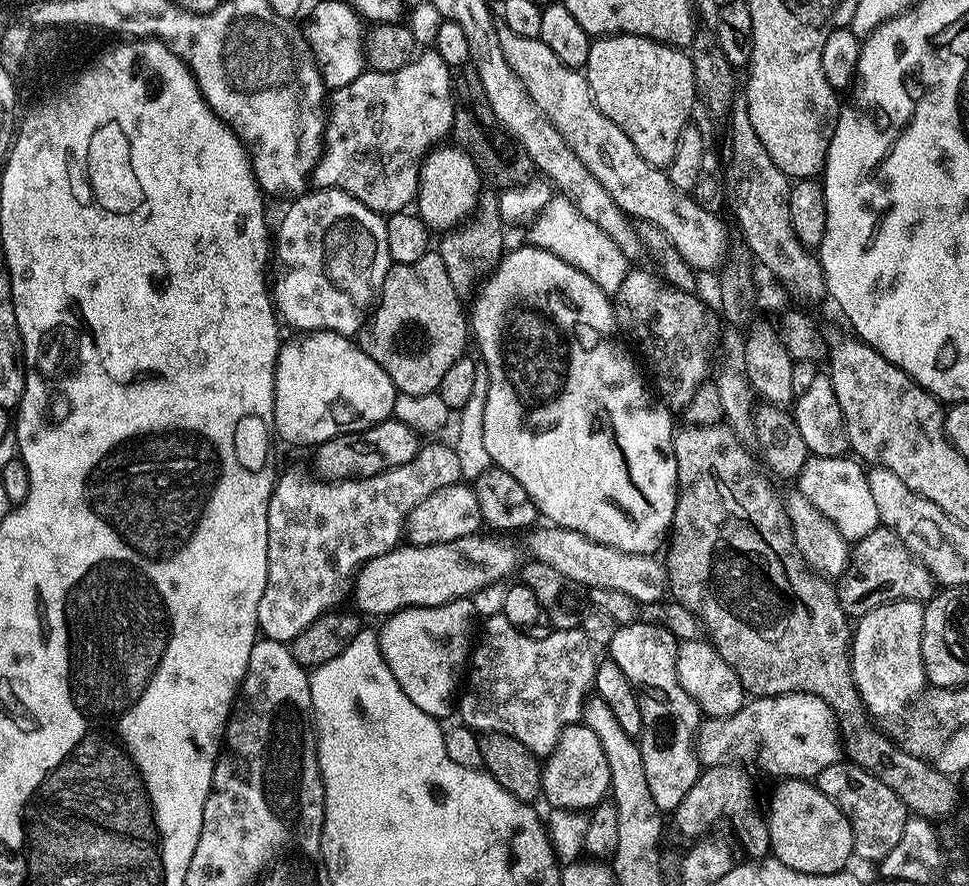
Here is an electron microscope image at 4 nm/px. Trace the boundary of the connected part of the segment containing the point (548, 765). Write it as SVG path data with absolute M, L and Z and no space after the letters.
M582 722L561 728L555 742L556 745L540 769L543 799L548 799L552 808L591 810L597 807L609 795L612 786L610 766L606 766L602 742L598 742L594 730L590 730Z

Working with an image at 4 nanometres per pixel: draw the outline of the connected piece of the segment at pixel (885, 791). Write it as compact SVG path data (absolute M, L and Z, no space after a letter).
M841 762L826 766L826 770L814 777L814 783L822 790L822 794L826 794L826 798L835 802L838 810L842 810L850 822L852 851L857 857L879 862L886 858L886 854L890 854L890 850L894 850L894 846L898 846L910 813L902 798L898 798L898 794L894 794L886 782L878 782L874 774L855 762Z

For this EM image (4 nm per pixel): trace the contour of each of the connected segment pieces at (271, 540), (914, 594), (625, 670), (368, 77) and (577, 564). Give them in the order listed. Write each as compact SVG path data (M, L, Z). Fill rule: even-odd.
M436 442L425 443L410 462L369 480L317 482L303 480L296 472L279 473L268 503L268 581L256 619L257 629L267 639L288 644L310 622L333 611L346 596L350 577L360 565L401 543L408 515L430 494L461 483L455 447L451 443L432 443Z
M883 526L874 529L866 538L855 541L848 557L848 565L844 567L844 575L838 580L838 595L840 606L849 617L859 618L874 610L879 604L886 604L890 600L918 600L927 602L934 595L934 581L926 566L921 564L912 552L898 538L898 534Z
M637 622L634 624L622 624L619 625L616 629L616 633L614 634L614 638L608 645L606 646L606 652L607 655L612 659L614 662L618 662L619 668L622 669L622 674L626 674L626 678L630 678L630 682L636 687L637 693L640 695L640 709L642 710L642 726L644 727L642 731L640 731L639 737L638 737L638 743L640 745L640 753L642 754L642 767L646 770L646 783L650 786L650 795L654 798L654 803L658 805L661 810L665 812L665 814L672 814L675 813L676 808L679 806L679 804L682 802L682 798L686 798L686 794L690 794L690 786L694 786L694 782L698 779L701 779L702 776L702 766L698 762L698 758L696 757L696 750L695 750L695 743L696 743L696 731L698 730L698 726L700 725L701 719L702 719L702 713L700 708L697 706L697 704L694 702L694 698L690 698L690 694L686 694L686 690L682 690L682 682L678 682L678 670L676 669L676 646L678 641L674 638L674 634L670 634L670 630L666 630L662 626L654 626L653 624L646 624L643 622Z
M434 50L421 51L397 72L361 72L354 82L335 89L326 104L324 147L311 183L317 189L341 188L370 210L381 214L403 212L416 199L420 185L420 166L425 157L441 142L449 139L456 117L457 101L452 101L453 69Z
M536 526L527 533L528 548L538 562L554 566L558 574L570 578L575 584L585 589L622 590L630 594L637 605L649 604L655 600L664 600L666 596L666 568L655 559L655 555L630 554L602 542L594 542L569 528L555 526Z

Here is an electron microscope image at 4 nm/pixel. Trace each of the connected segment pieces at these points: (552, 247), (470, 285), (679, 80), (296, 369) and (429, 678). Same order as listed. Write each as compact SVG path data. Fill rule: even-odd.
M553 195L529 225L527 240L533 247L548 253L582 271L609 296L614 296L630 270L625 249L621 248L597 223L582 214L571 197Z
M481 195L474 217L463 226L447 233L438 245L442 263L446 265L446 274L454 282L454 290L461 298L475 297L478 289L495 272L500 261L506 255L504 248L505 221L500 218L500 205L495 195ZM477 287L477 290L476 290Z
M602 36L592 41L586 75L598 110L602 110L610 122L624 131L626 138L634 142L638 154L642 154L646 162L655 168L667 169L674 158L674 150L678 150L678 134L682 134L682 130L693 119L692 107L698 104L691 55L641 36Z
M305 332L280 346L274 374L274 432L288 444L319 446L347 432L365 432L392 416L397 390L386 370L361 350L355 339L337 332Z
M471 599L451 600L442 606L429 608L401 608L392 613L378 628L380 653L384 655L386 666L390 666L390 674L398 678L398 686L402 686L402 694L418 706L426 714L437 718L453 715L454 701L457 699L456 687L461 687L466 676L466 665L469 663L474 647L474 633L478 628L478 617Z

